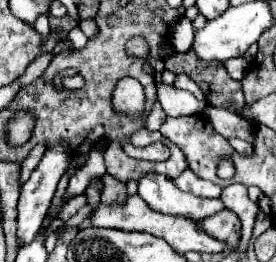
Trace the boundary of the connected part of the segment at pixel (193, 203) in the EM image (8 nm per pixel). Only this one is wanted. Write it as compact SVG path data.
M164 174L142 176L142 180L138 180L138 196L156 212L184 216L196 222L224 210L222 200L210 200L182 192Z

